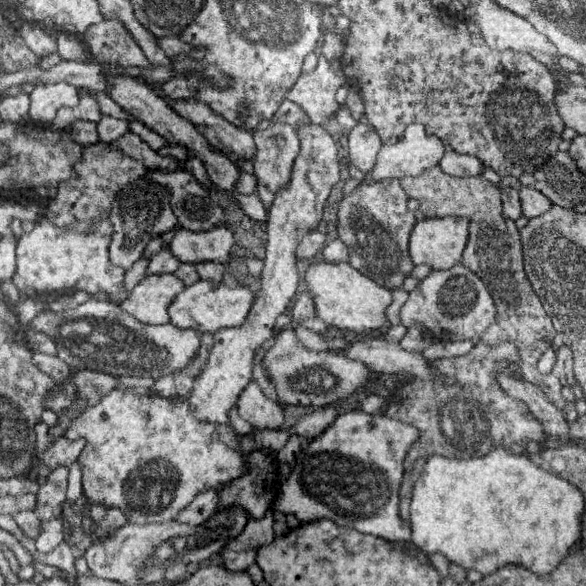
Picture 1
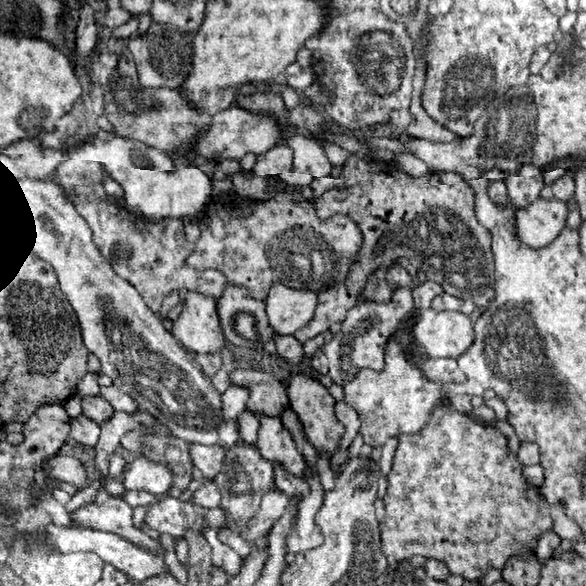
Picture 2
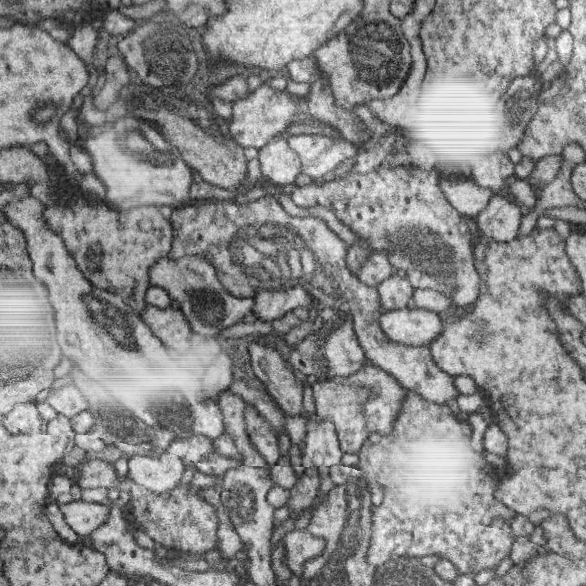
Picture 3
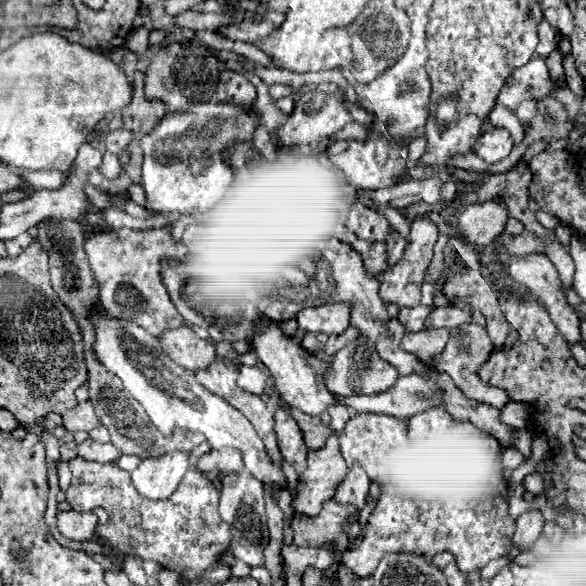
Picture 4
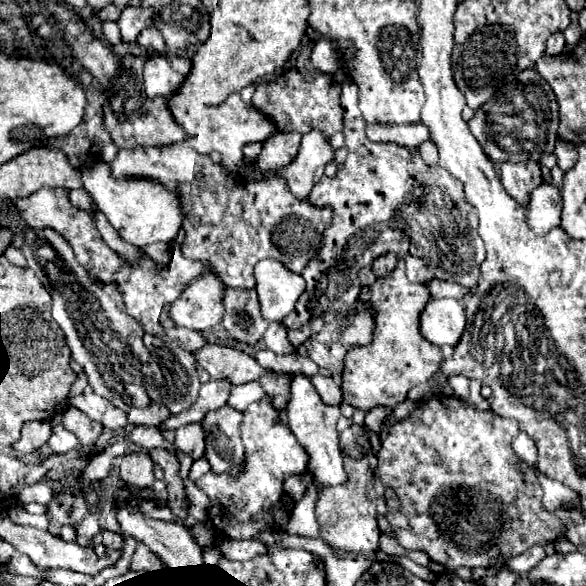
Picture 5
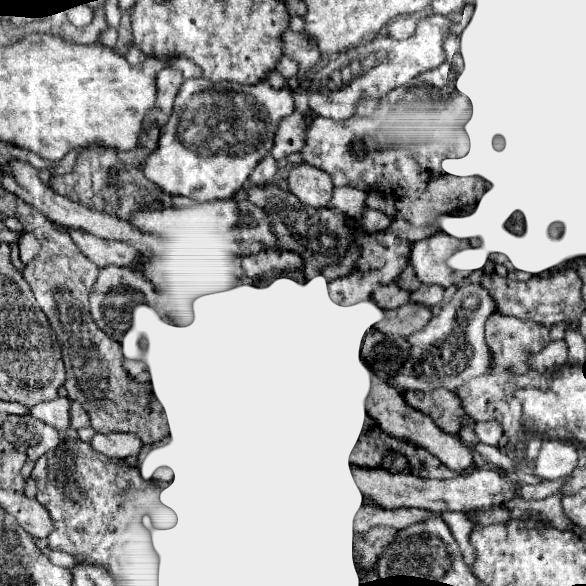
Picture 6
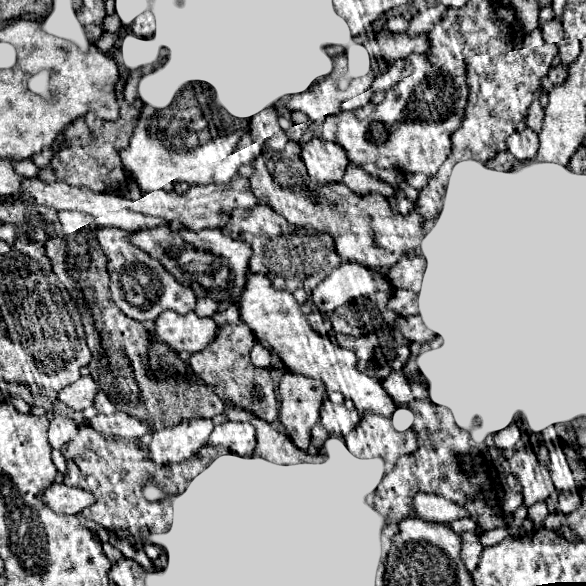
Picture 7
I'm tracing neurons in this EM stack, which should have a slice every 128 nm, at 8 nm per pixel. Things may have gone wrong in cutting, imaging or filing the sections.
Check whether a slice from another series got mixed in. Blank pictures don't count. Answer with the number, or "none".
none

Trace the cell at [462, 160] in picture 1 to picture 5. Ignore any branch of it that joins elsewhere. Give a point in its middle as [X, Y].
[62, 442]

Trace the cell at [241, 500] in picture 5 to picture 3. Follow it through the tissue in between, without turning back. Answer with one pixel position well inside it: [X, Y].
[262, 435]

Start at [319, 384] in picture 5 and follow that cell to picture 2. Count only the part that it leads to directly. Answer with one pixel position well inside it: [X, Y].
[346, 415]

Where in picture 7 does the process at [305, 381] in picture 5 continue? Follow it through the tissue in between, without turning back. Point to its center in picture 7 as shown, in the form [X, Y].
[275, 317]

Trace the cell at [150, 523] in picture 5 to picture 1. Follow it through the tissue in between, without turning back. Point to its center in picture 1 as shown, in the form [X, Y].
[580, 107]

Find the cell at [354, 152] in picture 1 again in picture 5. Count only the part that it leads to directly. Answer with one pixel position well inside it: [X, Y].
[192, 439]

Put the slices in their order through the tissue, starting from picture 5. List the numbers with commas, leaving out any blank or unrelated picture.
5, 2, 3, 4, 7, 6, 1

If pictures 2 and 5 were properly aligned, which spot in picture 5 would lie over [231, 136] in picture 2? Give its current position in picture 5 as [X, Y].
[246, 120]

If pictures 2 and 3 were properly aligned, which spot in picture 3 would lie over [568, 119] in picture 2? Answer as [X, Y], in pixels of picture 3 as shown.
[566, 115]

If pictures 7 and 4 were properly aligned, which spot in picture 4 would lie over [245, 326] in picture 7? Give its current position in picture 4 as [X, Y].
[240, 346]

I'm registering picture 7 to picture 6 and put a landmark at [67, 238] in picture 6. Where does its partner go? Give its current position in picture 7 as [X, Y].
[56, 227]

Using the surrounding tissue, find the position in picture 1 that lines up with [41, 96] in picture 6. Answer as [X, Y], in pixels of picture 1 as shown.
[531, 516]

